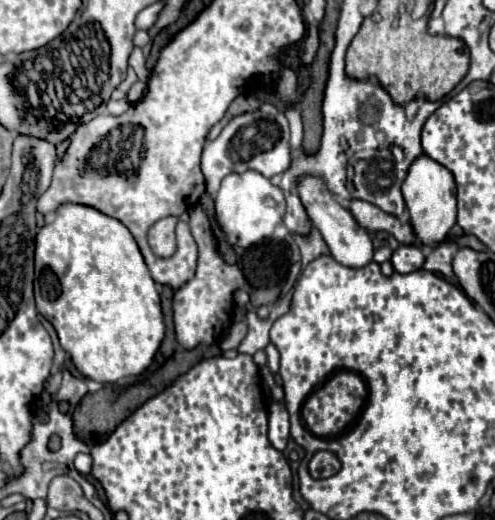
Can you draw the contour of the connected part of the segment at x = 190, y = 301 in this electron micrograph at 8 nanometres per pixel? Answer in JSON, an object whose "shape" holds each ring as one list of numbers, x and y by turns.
{"shape":[[198,204,194,208,190,208,190,222,188,224,190,224,192,236,198,244,198,268,196,268,194,278,188,280,184,286,180,286,174,292,174,300,172,300,176,338,186,350,194,348,196,344,208,346,214,342,214,338,222,332,224,324,230,320,230,316,226,316,226,308,230,308,234,304,232,294,244,282,244,276,238,270,238,266,226,264,222,260,222,256,218,254,216,240,210,230,210,222]]}

